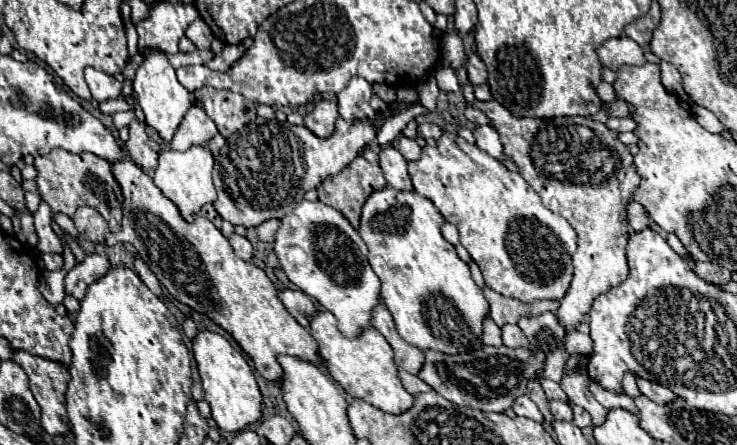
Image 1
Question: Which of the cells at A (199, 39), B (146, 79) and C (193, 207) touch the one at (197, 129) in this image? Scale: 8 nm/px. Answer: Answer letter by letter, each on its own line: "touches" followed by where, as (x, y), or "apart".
A: apart
B: touches (175, 130)
C: touches (183, 150)

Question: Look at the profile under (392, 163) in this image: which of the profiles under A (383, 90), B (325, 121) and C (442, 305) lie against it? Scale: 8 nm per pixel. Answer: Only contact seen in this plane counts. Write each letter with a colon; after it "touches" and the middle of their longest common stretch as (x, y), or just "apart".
A: apart
B: apart
C: touches (398, 189)

